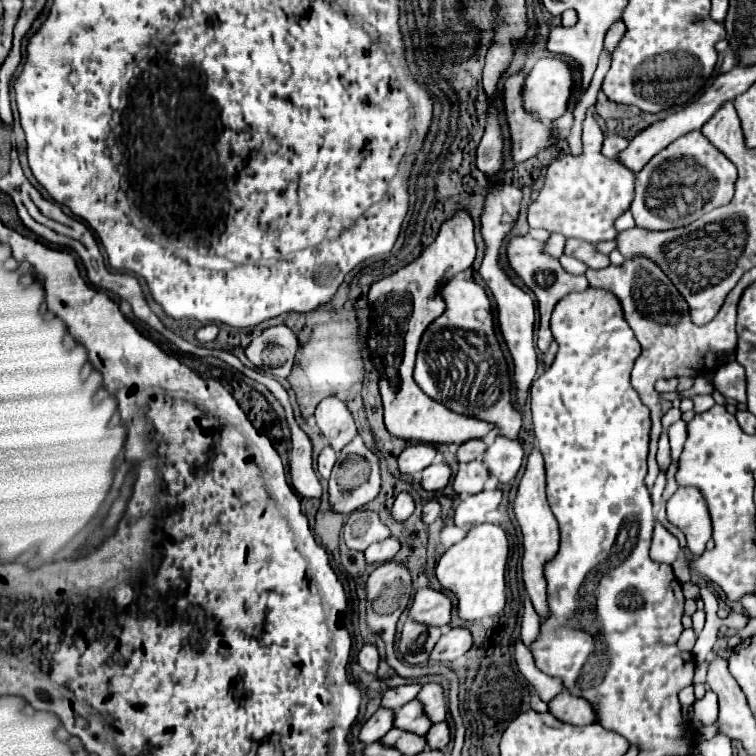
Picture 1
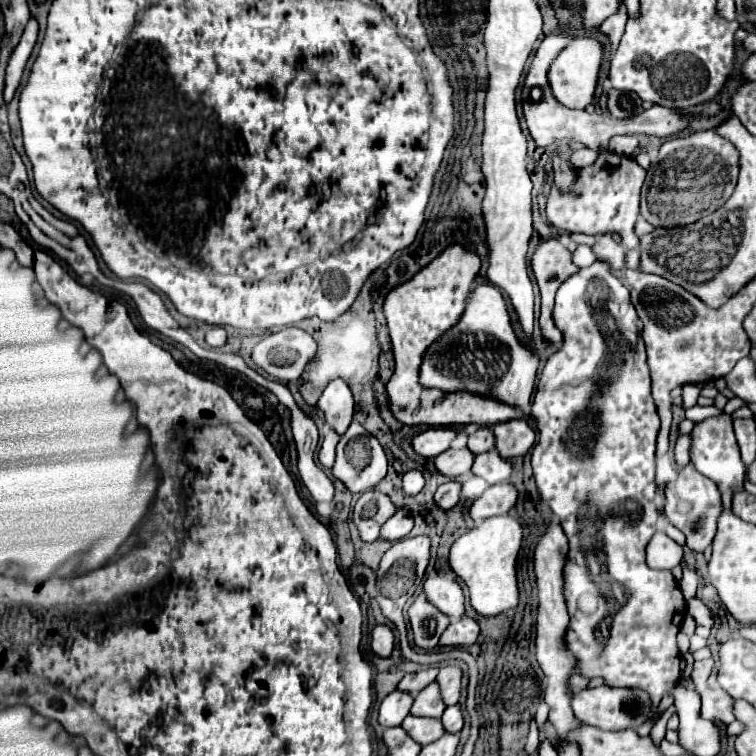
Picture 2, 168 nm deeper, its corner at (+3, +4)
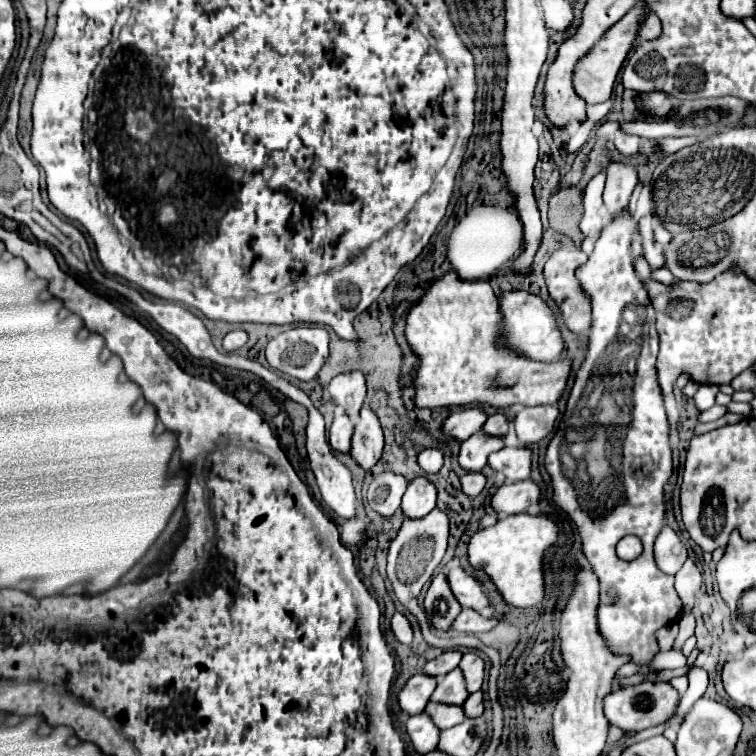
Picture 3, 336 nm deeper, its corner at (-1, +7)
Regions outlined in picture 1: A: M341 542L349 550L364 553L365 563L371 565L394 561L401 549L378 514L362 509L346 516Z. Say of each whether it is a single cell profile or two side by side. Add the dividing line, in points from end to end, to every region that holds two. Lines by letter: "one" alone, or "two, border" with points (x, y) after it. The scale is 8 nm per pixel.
A: two, border (389, 537), (387, 536), (381, 541), (371, 543), (364, 552)

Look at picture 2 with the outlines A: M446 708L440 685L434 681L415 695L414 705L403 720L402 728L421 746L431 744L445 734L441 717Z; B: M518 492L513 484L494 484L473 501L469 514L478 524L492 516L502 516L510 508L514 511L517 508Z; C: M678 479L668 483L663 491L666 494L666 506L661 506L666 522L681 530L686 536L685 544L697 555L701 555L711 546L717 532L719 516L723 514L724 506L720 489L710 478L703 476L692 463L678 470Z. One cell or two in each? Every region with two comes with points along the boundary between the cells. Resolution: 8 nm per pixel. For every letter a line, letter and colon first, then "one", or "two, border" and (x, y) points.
A: two, border (410, 715), (425, 716), (440, 718)
B: one
C: one

